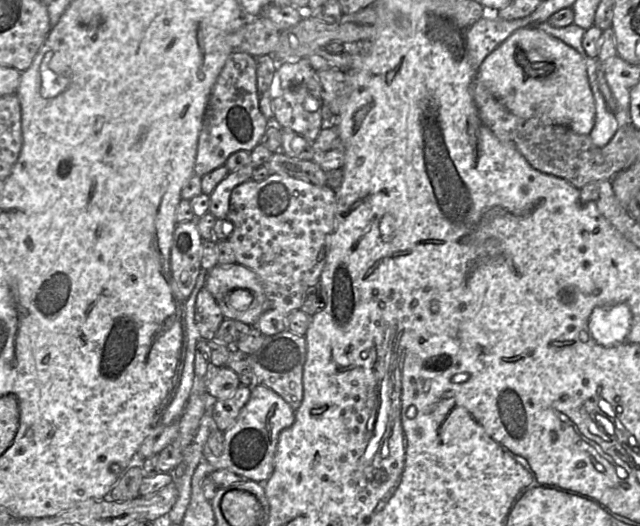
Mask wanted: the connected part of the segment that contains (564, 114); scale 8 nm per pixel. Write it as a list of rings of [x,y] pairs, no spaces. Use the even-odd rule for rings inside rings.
[[[536,26],[515,30],[482,61],[477,78],[513,113],[563,125],[589,135],[595,124],[595,101],[581,55]]]

